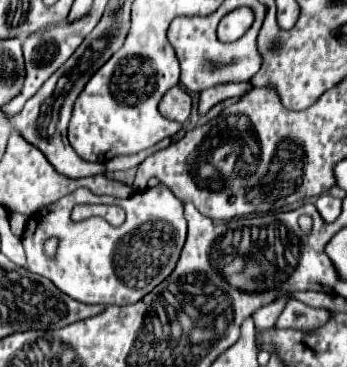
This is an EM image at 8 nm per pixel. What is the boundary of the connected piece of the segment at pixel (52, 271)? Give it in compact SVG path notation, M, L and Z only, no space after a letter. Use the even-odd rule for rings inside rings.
M164 184L138 192L128 200L98 196L86 188L80 188L40 210L34 218L28 220L28 230L22 234L22 246L28 258L26 268L30 272L46 276L58 290L78 302L104 306L134 304L152 292L176 268L184 240L186 220L182 214L182 202L172 196L172 190ZM76 204L116 204L124 208L126 222L118 228L102 224L98 218L72 222L70 212ZM50 236L58 238L54 258L44 254L44 242Z

